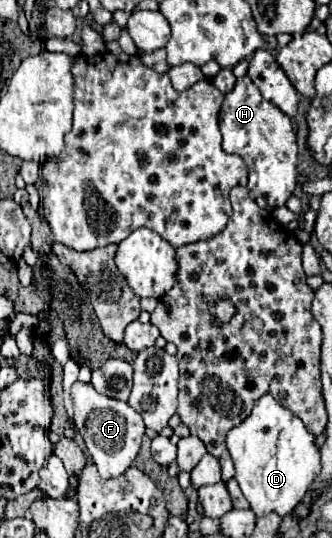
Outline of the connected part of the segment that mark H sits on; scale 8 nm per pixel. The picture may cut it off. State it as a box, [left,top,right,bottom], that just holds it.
[219,76,297,210]

